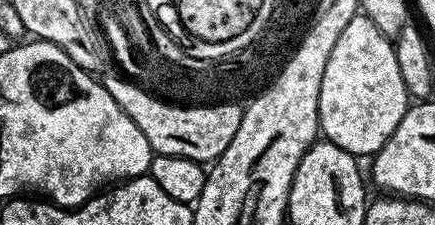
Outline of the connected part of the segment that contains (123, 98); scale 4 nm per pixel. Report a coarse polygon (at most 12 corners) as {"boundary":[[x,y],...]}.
{"boundary":[[105,73],[106,92],[156,154],[211,164],[244,106],[173,104]]}

